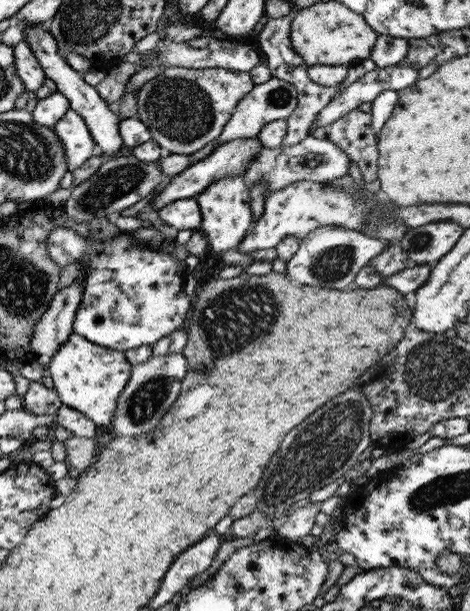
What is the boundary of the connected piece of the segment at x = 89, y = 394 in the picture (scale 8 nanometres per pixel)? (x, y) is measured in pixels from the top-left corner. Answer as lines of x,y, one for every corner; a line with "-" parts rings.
72,332
54,354
49,364
50,378
62,404
90,418
97,426
110,426
116,414
118,398
129,384
132,367
125,353
98,346
84,336

